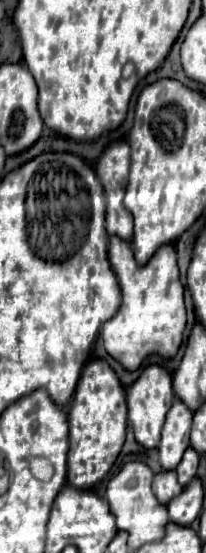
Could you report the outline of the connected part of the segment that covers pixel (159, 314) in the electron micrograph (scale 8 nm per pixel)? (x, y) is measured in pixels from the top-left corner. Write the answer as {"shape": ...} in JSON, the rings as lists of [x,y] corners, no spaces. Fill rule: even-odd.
{"shape":[[[112,236],[108,260],[122,288],[122,304],[116,316],[102,326],[102,340],[106,352],[114,360],[118,360],[128,372],[138,370],[150,354],[174,358],[182,344],[186,328],[184,286],[180,282],[174,246],[164,244],[146,266],[138,266],[132,256],[130,244]]]}

